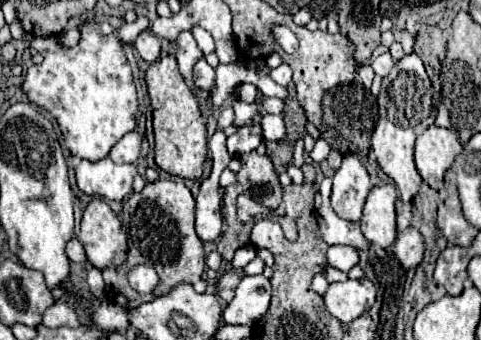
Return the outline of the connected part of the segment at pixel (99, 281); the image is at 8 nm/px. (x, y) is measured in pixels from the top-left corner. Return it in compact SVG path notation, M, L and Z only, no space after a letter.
M91 269L89 273L87 273L87 285L89 285L89 289L91 289L91 295L97 299L97 301L103 301L105 299L105 291L103 291L103 277L101 277L101 271L99 269Z

